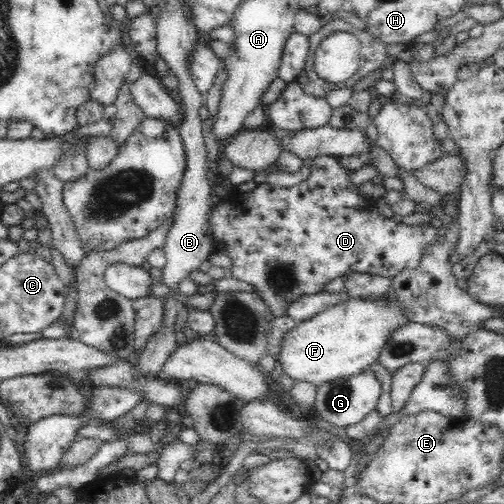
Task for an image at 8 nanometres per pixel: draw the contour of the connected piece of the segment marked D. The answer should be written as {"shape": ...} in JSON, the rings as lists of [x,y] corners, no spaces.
{"shape":[[[322,155],[313,158],[308,178],[294,186],[271,186],[266,182],[258,184],[250,193],[234,194],[217,205],[210,202],[213,251],[229,254],[232,261],[230,275],[253,286],[267,305],[271,318],[288,316],[292,302],[324,291],[326,284],[348,272],[394,277],[404,270],[416,270],[424,248],[439,237],[433,225],[398,224],[390,215],[378,211],[376,200],[357,195],[356,186],[348,181],[350,172],[340,167],[336,157]]]}

